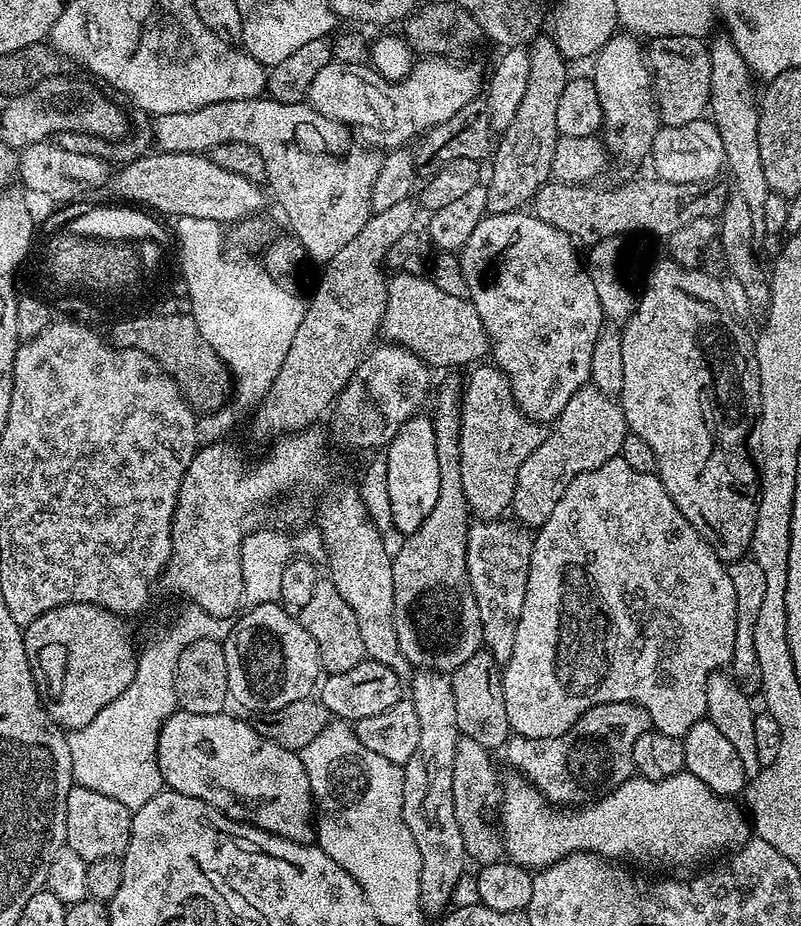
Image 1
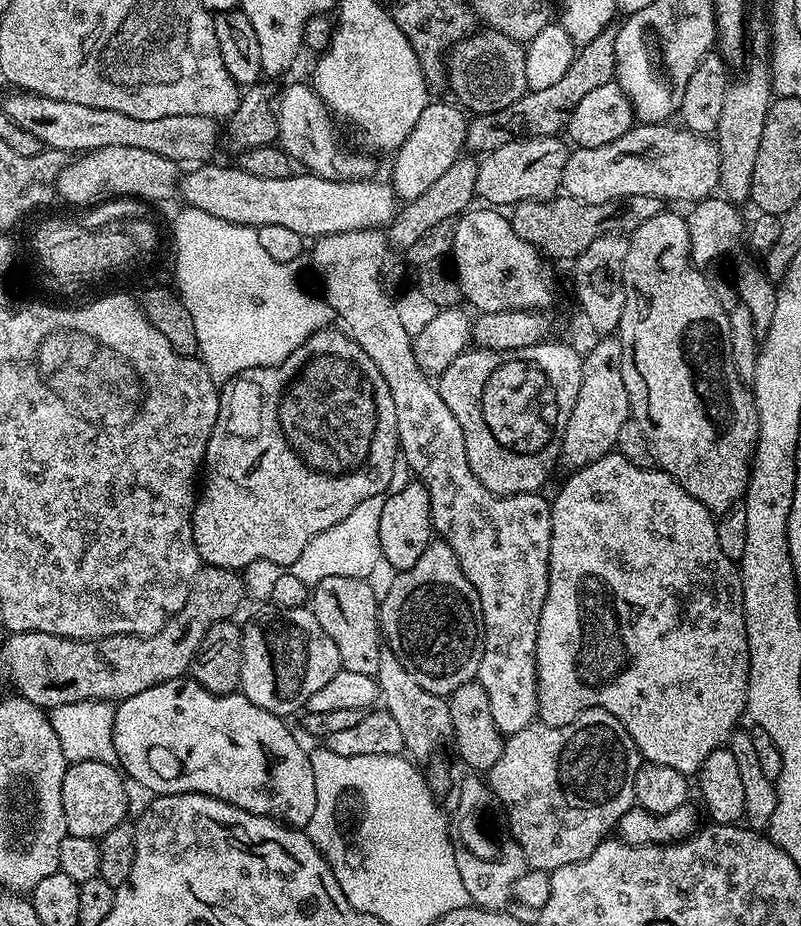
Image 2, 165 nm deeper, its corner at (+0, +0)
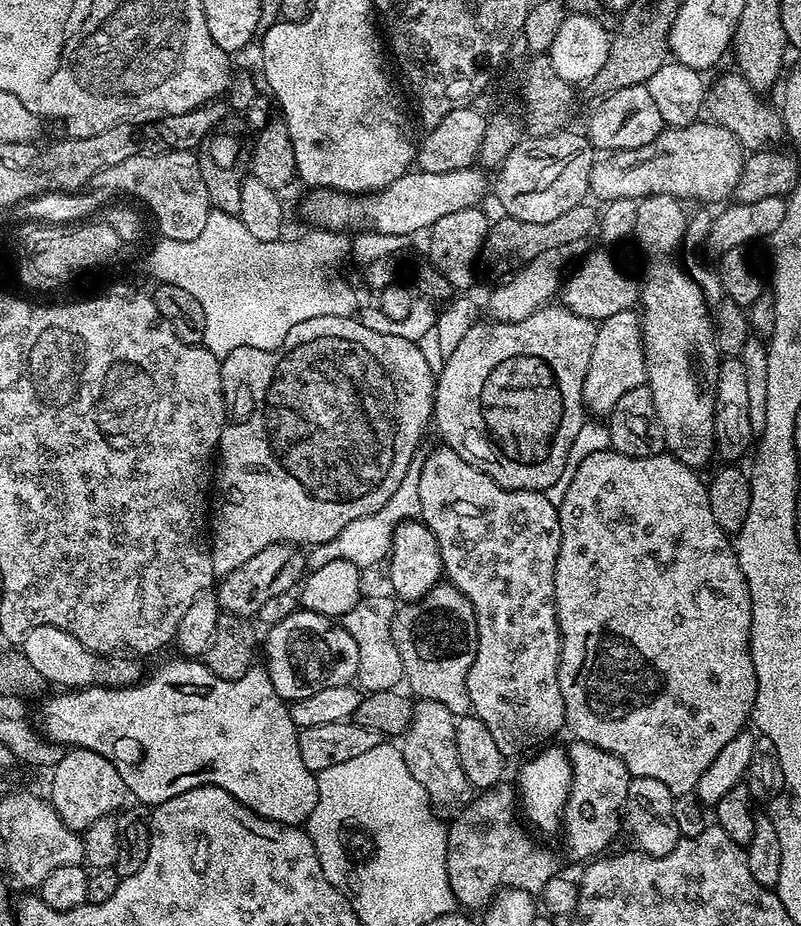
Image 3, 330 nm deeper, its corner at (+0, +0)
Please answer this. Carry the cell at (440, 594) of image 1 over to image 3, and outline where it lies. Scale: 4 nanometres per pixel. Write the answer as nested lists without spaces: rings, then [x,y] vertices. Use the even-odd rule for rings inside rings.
[[[435,584],[422,599],[401,603],[394,614],[392,637],[413,697],[442,702],[457,718],[472,712],[466,678],[478,650],[478,626],[474,606],[454,585]]]

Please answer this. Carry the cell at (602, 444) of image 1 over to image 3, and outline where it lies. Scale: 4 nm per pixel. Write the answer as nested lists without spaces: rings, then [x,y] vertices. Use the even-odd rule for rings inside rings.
[[[635,311],[613,314],[599,321],[594,338],[594,354],[590,354],[590,366],[586,370],[586,382],[582,386],[584,407],[589,413],[607,414],[626,394],[626,390],[641,387],[648,379],[648,367],[644,357],[644,330],[642,320]]]

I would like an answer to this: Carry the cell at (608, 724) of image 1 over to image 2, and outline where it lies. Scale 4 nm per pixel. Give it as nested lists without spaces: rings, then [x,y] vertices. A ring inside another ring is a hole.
[[[587,708],[566,726],[551,728],[533,722],[507,737],[502,758],[494,762],[486,779],[497,805],[508,815],[507,831],[511,832],[518,846],[522,846],[529,869],[551,874],[555,868],[590,858],[601,842],[613,835],[621,818],[636,804],[634,778],[641,763],[638,746],[634,738],[630,738],[626,726],[606,710]]]

